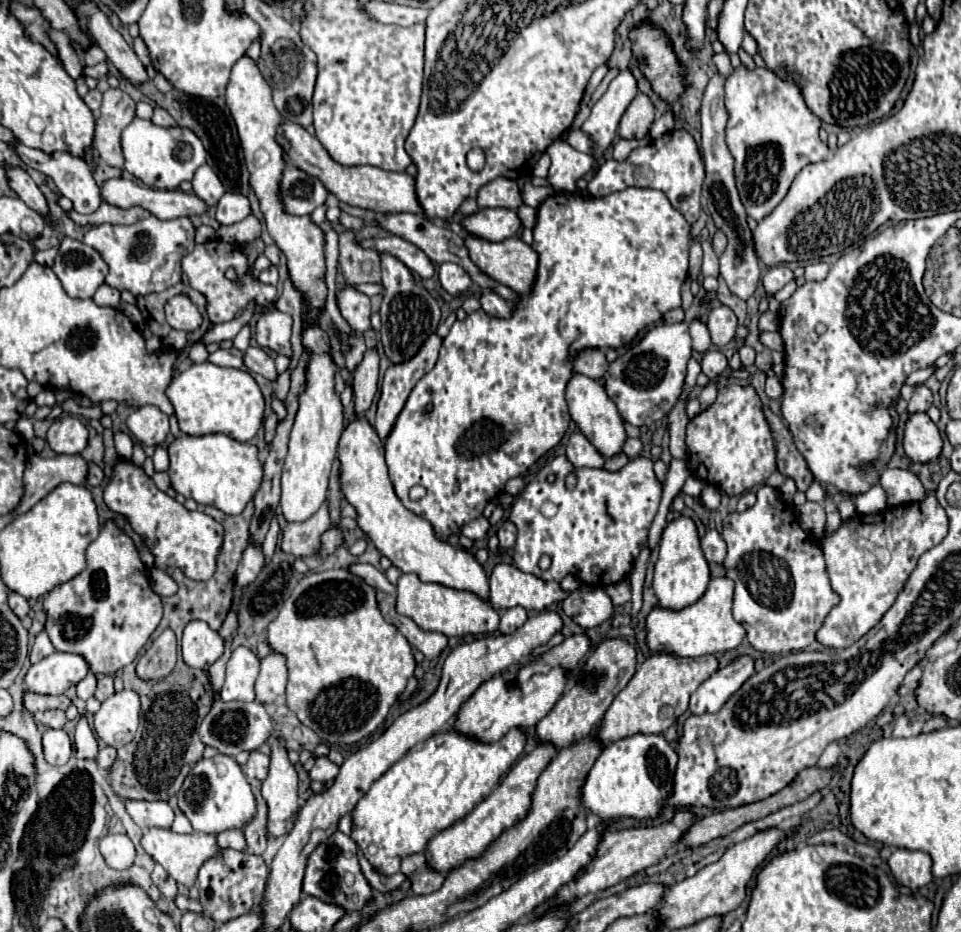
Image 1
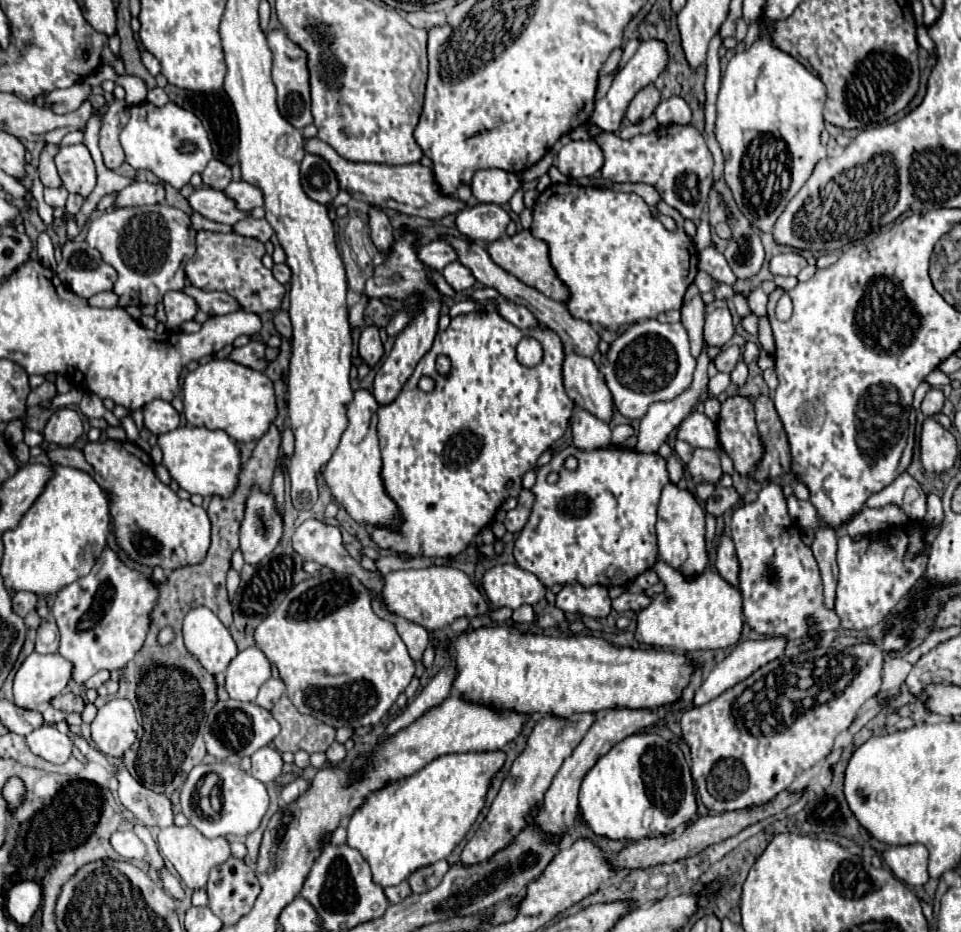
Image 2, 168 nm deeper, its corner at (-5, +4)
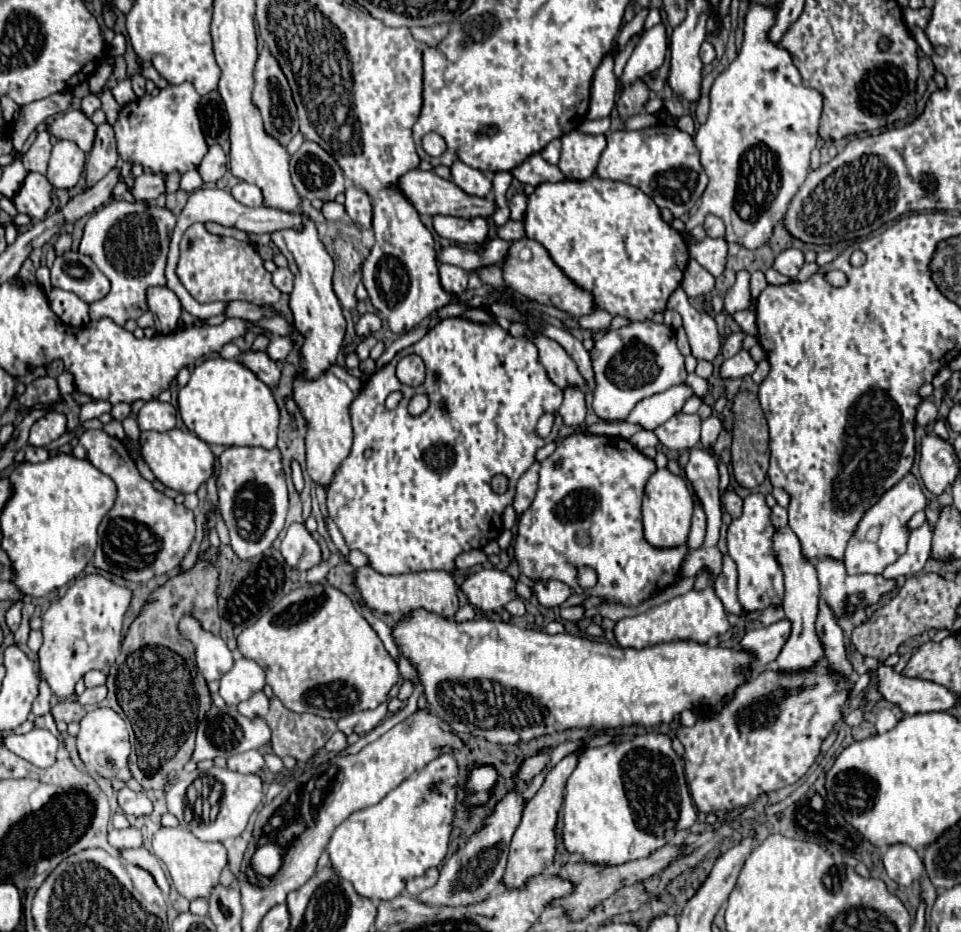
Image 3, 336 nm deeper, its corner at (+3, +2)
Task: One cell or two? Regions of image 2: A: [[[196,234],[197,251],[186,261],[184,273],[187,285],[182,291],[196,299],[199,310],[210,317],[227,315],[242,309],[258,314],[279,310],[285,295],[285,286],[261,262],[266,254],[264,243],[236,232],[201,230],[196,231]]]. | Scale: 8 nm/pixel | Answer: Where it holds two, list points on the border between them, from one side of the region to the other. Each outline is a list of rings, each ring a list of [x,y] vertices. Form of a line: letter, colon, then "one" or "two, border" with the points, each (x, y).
A: two, border (187, 283), (203, 290), (226, 291), (242, 308)

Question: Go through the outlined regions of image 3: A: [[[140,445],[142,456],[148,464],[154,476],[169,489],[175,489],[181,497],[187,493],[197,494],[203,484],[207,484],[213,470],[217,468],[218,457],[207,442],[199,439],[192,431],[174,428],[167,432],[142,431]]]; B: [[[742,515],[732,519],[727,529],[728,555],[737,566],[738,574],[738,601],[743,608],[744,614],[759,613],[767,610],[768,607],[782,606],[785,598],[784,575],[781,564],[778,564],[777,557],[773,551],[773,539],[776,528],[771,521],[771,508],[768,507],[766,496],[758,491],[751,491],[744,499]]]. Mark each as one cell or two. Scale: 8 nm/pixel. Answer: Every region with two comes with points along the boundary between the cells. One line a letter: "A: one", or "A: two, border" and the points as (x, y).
A: one
B: one

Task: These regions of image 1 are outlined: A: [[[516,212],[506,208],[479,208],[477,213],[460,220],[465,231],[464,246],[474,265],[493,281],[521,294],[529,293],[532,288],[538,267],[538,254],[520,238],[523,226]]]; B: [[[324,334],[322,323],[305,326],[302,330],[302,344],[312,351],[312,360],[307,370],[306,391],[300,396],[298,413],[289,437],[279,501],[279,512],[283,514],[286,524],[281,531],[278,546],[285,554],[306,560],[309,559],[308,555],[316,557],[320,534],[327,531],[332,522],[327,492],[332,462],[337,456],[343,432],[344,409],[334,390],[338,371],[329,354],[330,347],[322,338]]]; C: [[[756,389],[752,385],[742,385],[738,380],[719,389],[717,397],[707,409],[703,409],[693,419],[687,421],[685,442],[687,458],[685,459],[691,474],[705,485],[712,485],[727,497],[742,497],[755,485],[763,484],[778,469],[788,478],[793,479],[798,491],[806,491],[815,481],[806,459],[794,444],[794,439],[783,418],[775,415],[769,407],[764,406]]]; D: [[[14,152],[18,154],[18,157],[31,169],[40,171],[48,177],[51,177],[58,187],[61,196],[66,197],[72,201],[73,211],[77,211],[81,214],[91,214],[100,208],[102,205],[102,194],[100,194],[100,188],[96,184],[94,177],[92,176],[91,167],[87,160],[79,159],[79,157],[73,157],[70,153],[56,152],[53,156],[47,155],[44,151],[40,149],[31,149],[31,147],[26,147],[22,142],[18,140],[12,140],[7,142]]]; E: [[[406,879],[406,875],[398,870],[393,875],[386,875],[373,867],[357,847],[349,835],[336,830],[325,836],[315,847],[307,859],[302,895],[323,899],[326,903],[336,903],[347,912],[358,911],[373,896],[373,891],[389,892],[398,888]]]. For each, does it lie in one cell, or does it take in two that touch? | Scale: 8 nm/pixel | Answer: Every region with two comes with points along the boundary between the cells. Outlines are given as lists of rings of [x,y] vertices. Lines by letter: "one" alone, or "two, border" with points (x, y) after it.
A: two, border (465, 232), (471, 232), (493, 241), (518, 235)
B: two, border (327, 498), (306, 520), (288, 521), (286, 523)
C: two, border (764, 406), (763, 412), (774, 439), (777, 468)
D: one
E: two, border (358, 848), (356, 850), (356, 858), (359, 868), (373, 890)

